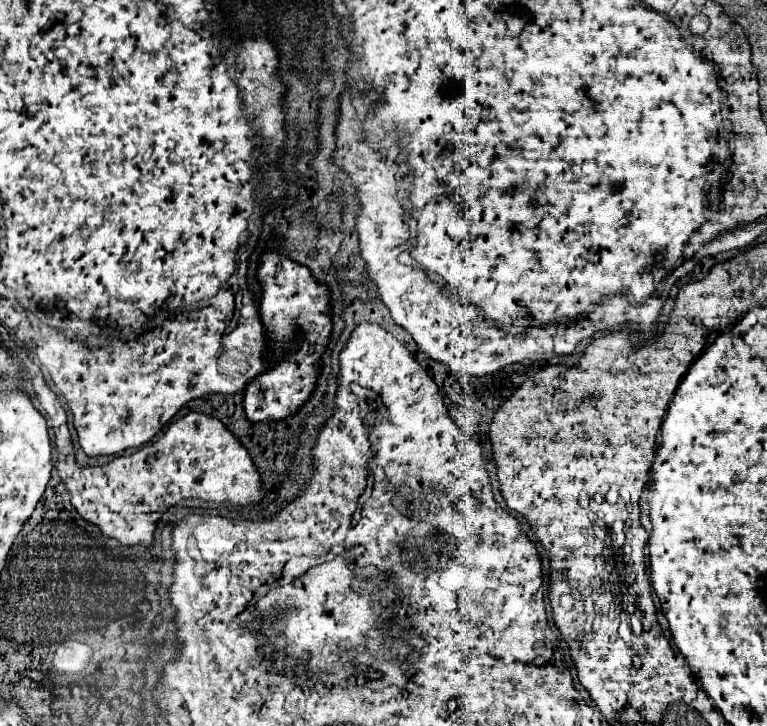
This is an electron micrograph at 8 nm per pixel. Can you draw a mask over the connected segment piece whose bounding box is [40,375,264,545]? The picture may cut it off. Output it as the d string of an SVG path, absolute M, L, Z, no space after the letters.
M40 375L40 405L50 415L48 423L52 423L52 429L56 433L56 447L60 453L60 479L66 485L68 493L72 495L72 505L80 513L82 519L92 519L104 535L110 535L118 539L122 545L152 545L152 533L156 527L156 521L160 515L176 505L184 497L200 497L206 501L222 503L228 501L232 505L248 505L248 503L258 503L260 497L264 495L262 485L260 485L260 475L250 459L250 453L242 447L242 443L214 417L202 415L202 413L188 413L186 417L170 423L168 435L160 435L152 443L140 447L132 455L122 455L116 457L114 461L106 465L94 465L94 467L80 467L74 457L70 433L64 421L64 411L58 411L58 401L56 395L50 393L50 389L44 385L42 375Z

